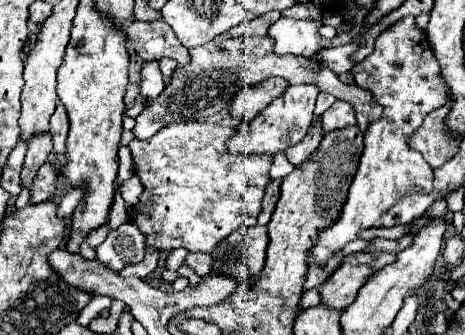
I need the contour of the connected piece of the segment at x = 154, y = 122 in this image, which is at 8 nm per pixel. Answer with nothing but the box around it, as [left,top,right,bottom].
[132,36,382,138]

